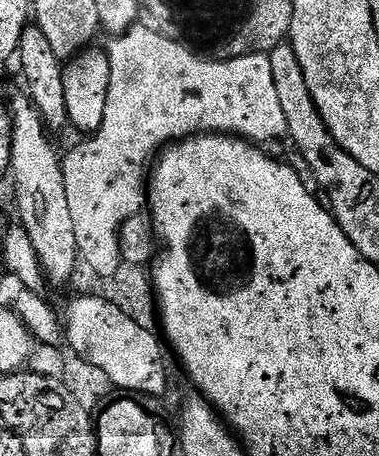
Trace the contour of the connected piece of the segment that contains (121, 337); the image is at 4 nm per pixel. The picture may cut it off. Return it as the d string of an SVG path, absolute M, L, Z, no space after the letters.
M75 295L62 310L62 322L64 325L65 339L69 349L83 357L92 366L96 366L104 372L115 389L122 389L125 393L146 394L150 397L161 399L168 390L168 368L162 350L163 343L154 336L151 329L142 328L136 324L130 316L127 316L112 301L108 301L103 295Z

